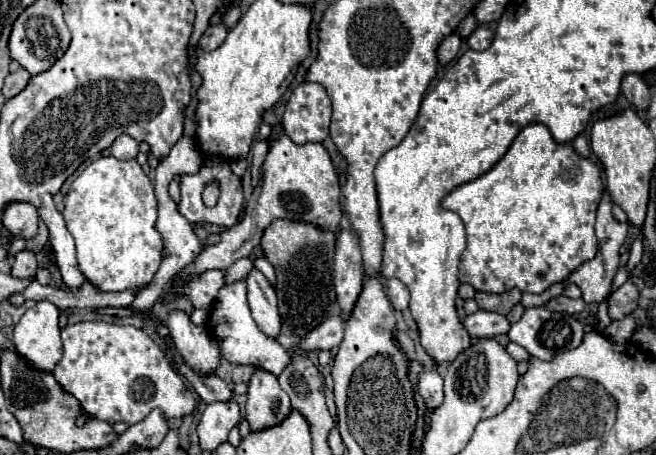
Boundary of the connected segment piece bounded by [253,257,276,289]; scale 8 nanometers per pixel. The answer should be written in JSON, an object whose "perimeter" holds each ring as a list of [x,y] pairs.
{"perimeter":[[[264,257],[253,260],[253,265],[265,275],[272,287],[275,289],[276,274],[272,265]]]}

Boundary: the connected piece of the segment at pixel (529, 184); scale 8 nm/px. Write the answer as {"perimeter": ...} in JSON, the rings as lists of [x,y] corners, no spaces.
{"perimeter":[[[541,123],[523,127],[497,165],[481,177],[455,187],[441,199],[443,209],[455,211],[461,217],[467,233],[467,249],[459,263],[459,281],[487,293],[503,293],[513,287],[525,293],[543,293],[547,287],[565,281],[597,253],[593,225],[601,191],[599,167],[591,159],[577,155],[569,143],[557,143]]]}

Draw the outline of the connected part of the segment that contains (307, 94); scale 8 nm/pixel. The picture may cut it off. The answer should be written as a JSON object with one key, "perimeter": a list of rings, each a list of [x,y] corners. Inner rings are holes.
{"perimeter":[[[301,83],[289,97],[283,127],[297,145],[321,143],[329,135],[331,101],[319,83]]]}

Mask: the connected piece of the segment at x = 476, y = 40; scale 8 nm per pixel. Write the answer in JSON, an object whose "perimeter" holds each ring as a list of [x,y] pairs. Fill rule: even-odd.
{"perimeter":[[[479,25],[479,27],[469,35],[469,39],[467,39],[469,47],[475,49],[475,51],[487,49],[487,47],[491,45],[491,41],[493,41],[493,31],[487,29],[487,27],[483,27],[483,25]]]}

